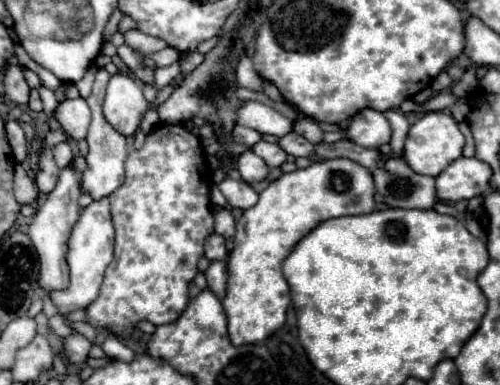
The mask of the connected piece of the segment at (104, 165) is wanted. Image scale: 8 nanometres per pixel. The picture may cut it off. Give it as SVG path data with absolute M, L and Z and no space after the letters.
M100 67L96 69L96 79L94 79L94 89L92 89L92 95L86 99L88 105L90 105L90 111L92 111L92 125L90 125L90 131L88 131L88 145L90 145L90 151L86 155L86 171L82 173L82 189L92 197L92 199L104 199L108 195L112 195L122 183L124 183L124 159L128 155L128 141L124 135L116 133L106 121L104 121L104 115L102 115L102 101L104 101L104 93L106 93L106 85L110 81L110 73Z

